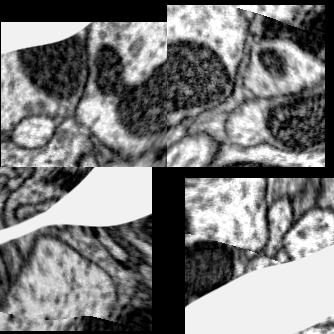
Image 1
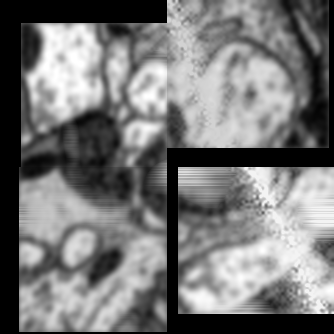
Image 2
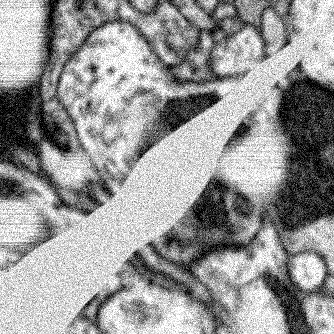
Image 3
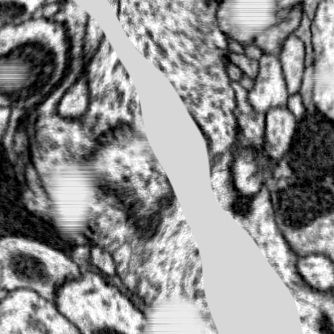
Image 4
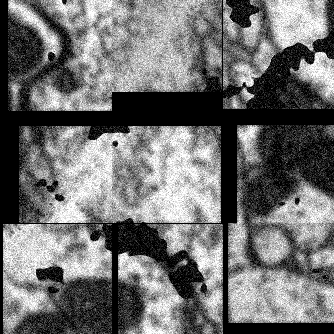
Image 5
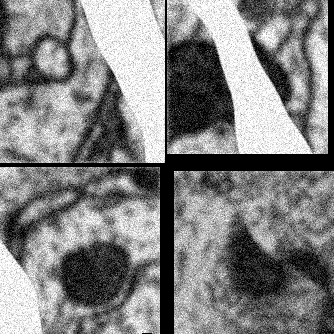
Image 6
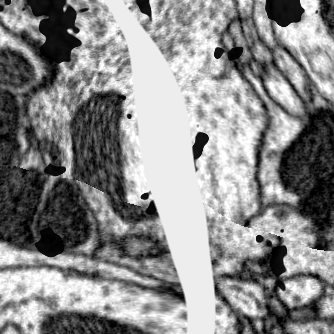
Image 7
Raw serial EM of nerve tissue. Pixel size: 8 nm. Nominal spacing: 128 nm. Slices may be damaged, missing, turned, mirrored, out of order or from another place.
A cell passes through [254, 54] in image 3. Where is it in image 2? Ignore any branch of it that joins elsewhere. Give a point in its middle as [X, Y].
[158, 89]

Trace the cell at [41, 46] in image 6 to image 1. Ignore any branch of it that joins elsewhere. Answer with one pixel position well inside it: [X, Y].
[32, 132]

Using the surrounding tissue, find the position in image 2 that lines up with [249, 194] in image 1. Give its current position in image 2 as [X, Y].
[83, 58]

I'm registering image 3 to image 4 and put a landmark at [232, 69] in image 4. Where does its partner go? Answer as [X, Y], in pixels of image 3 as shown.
[217, 27]

